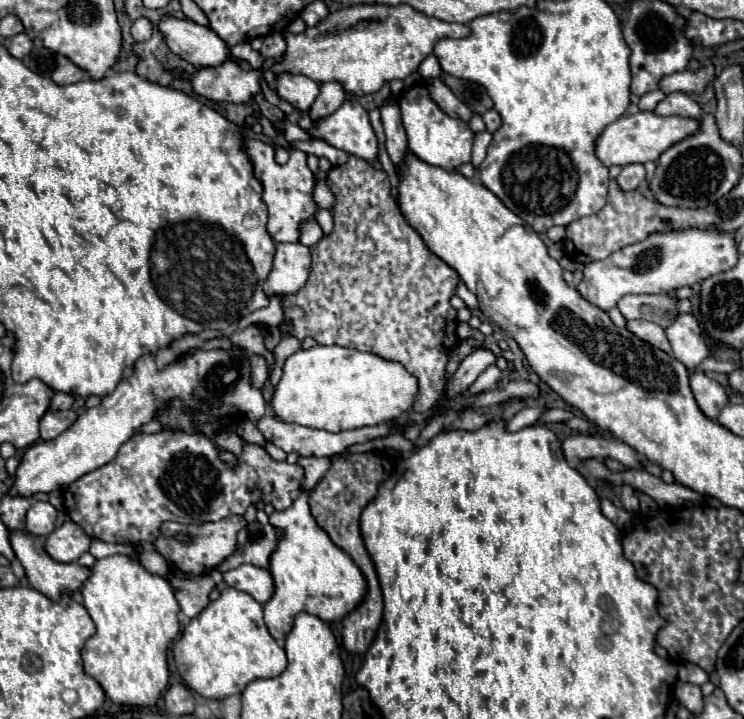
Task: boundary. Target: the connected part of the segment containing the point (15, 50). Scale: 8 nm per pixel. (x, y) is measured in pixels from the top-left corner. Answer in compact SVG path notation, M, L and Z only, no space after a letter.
M19 33L15 35L15 41L13 39L5 39L5 47L7 51L17 57L17 59L23 59L29 55L29 51L33 49L33 41L31 41L31 47L29 47L29 37L25 33Z

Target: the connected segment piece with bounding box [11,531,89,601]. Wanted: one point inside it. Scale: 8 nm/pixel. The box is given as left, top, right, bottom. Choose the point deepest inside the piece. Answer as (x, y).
(54, 579)

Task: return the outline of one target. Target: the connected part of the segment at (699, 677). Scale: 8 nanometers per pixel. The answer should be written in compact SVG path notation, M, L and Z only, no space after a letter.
M685 663L685 665L679 667L679 679L687 681L687 683L693 683L693 685L703 685L703 683L709 681L709 675L701 667Z

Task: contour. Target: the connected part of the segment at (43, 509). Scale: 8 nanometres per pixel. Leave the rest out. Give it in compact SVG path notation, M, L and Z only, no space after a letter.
M35 501L27 511L25 527L33 535L49 535L55 529L55 517L57 517L57 511L51 503Z

